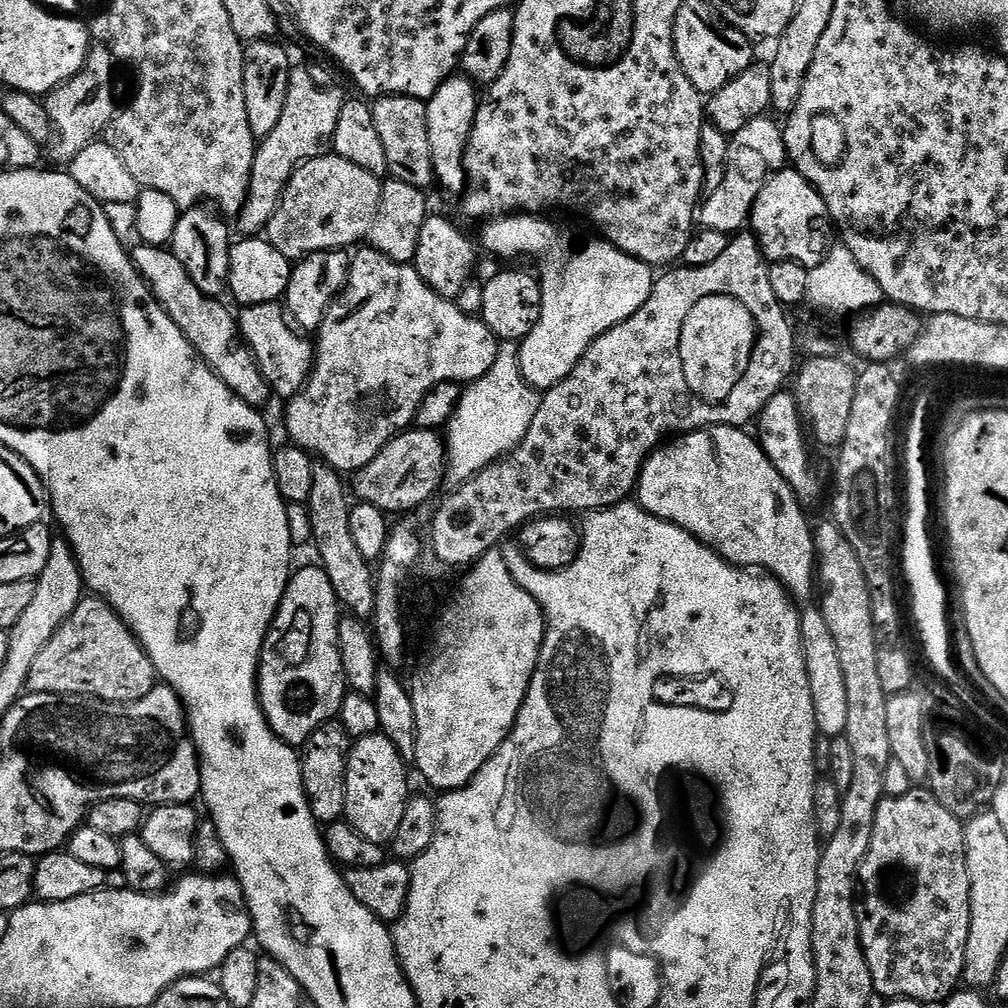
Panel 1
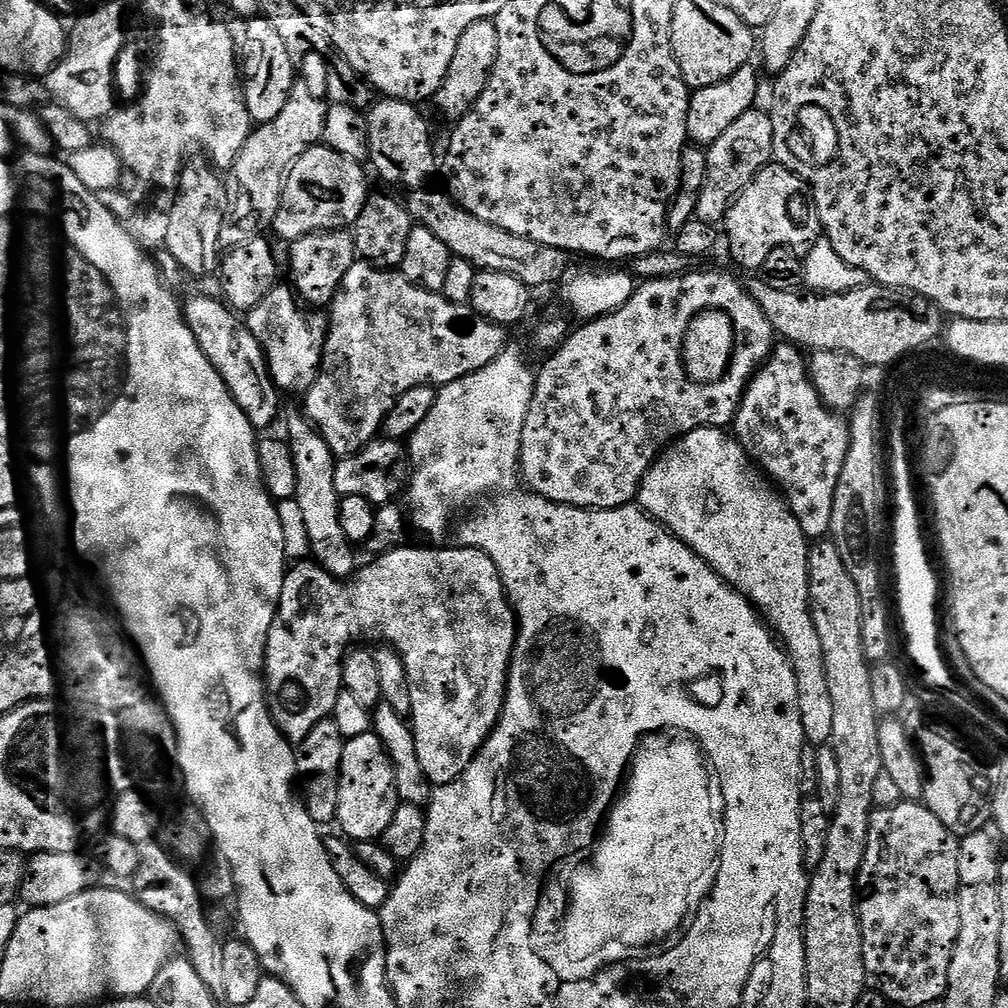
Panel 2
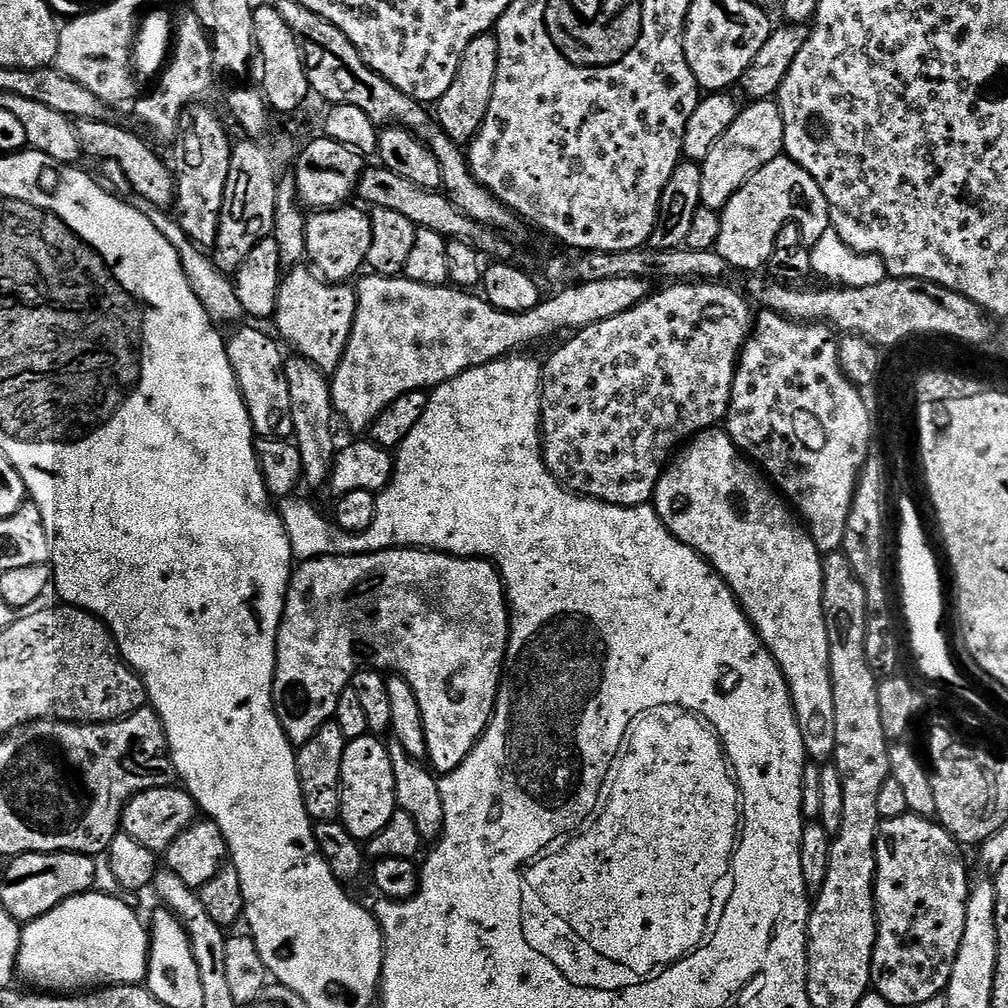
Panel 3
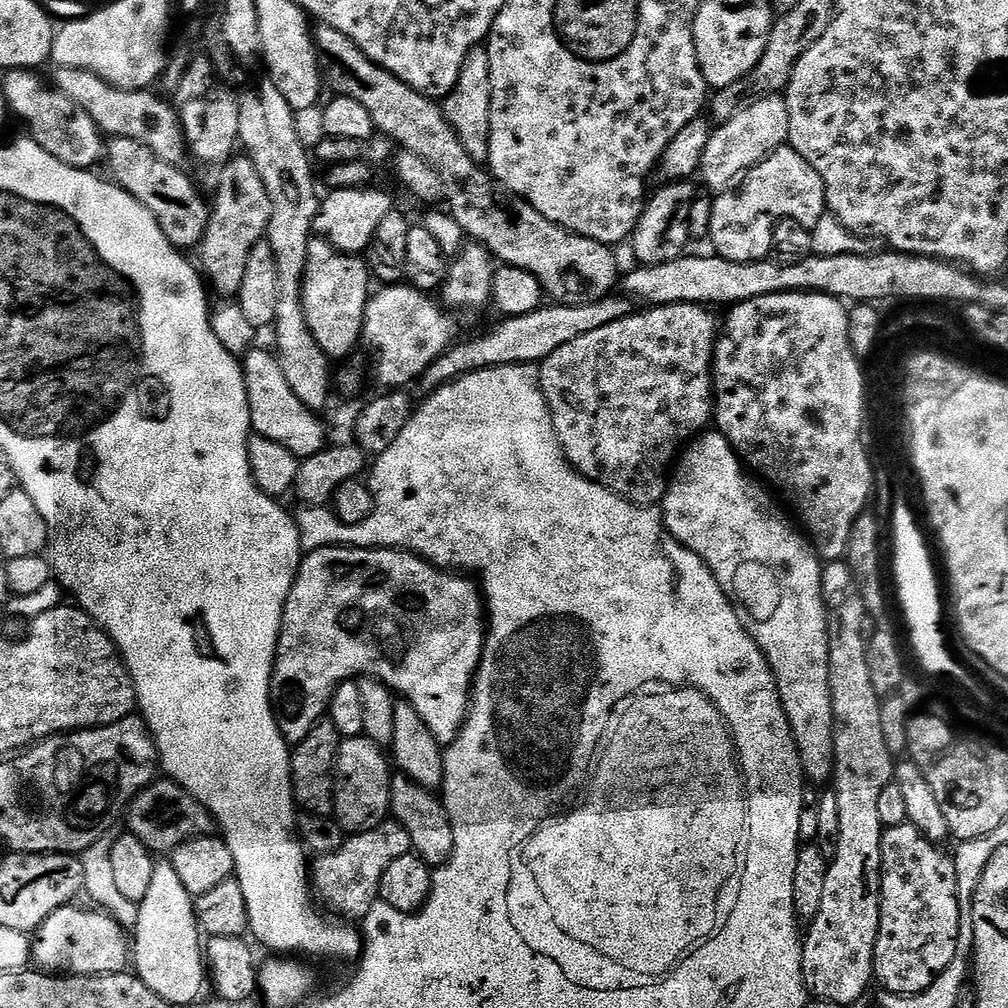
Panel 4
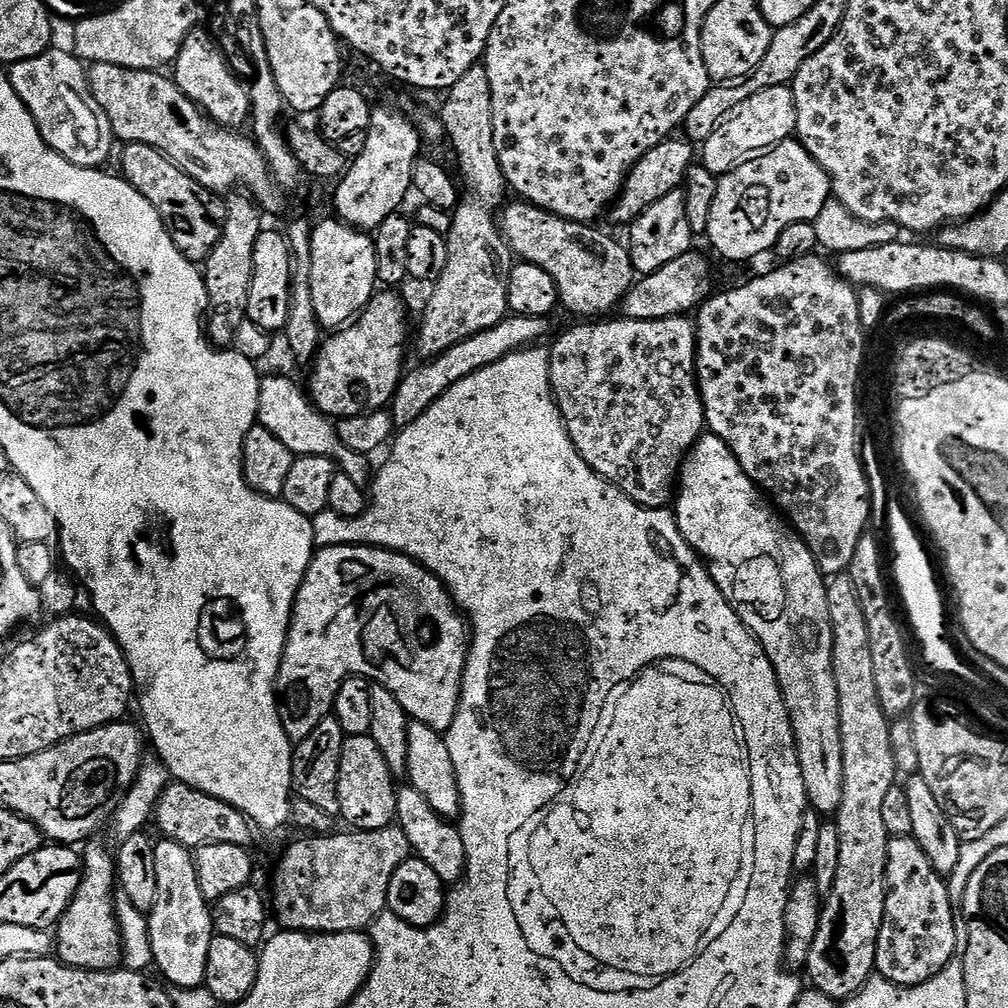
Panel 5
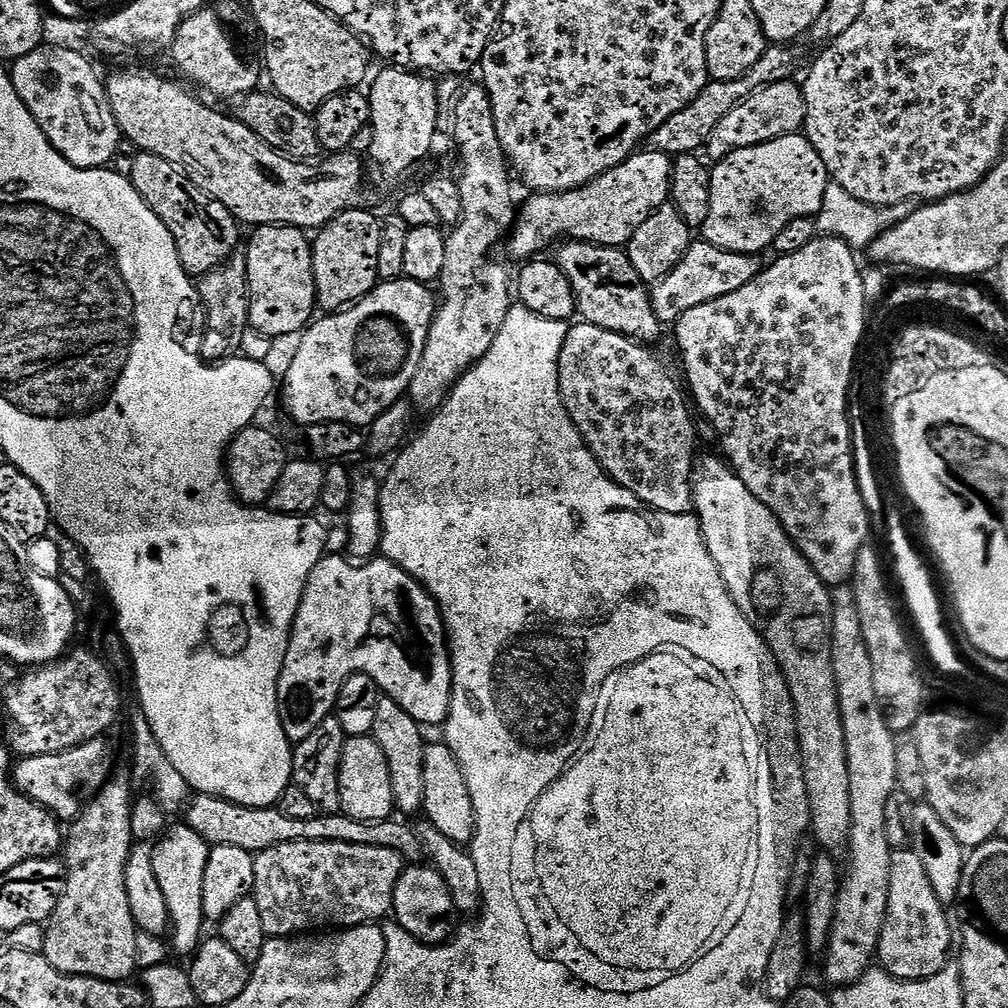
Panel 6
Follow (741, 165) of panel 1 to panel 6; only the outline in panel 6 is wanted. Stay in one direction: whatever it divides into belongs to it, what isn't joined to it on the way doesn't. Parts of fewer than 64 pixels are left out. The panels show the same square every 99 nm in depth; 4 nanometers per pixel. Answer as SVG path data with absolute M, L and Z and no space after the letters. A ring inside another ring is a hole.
M789 78L782 82L774 82L762 86L758 91L751 92L730 114L726 114L714 126L706 145L707 159L715 162L729 154L736 148L754 146L762 142L770 142L779 136L790 136L799 133L804 127L806 118L806 102L804 90L795 79Z

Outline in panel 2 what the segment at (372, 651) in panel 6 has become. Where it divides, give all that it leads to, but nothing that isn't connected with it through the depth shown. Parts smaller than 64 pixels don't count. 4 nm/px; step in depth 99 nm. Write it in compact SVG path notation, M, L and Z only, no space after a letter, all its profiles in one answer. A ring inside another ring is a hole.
M396 546L387 553L388 560L380 560L377 564L368 564L359 569L349 579L340 579L336 576L332 576L331 573L323 567L319 562L311 562L312 564L304 564L308 562L300 562L300 564L291 569L284 577L284 589L282 590L282 598L280 599L280 608L276 611L276 621L272 623L272 629L268 635L268 650L266 653L266 691L270 697L270 707L272 709L272 717L276 719L276 724L280 728L280 731L288 737L289 741L299 742L306 739L310 734L310 730L314 730L314 726L318 726L318 722L329 719L334 710L334 706L338 702L341 691L344 688L344 657L348 655L350 649L353 647L352 644L355 640L380 640L376 642L383 642L387 647L396 649L400 653L402 662L406 666L408 671L408 679L412 682L412 710L410 713L411 719L414 721L414 731L416 734L416 745L418 746L418 758L422 761L422 770L426 770L426 778L434 786L439 786L441 784L449 784L454 782L461 774L467 770L467 768L472 765L473 760L475 760L478 753L480 753L481 748L484 747L488 737L492 735L495 731L497 724L500 723L500 716L504 713L504 700L508 697L508 682L509 682L509 672L512 669L512 656L516 649L516 635L518 633L518 617L516 615L515 607L511 600L508 599L508 591L504 589L504 582L500 577L500 571L498 566L494 564L492 559L487 556L482 550L477 548L465 548L463 546L455 546L456 548L400 548L401 546Z

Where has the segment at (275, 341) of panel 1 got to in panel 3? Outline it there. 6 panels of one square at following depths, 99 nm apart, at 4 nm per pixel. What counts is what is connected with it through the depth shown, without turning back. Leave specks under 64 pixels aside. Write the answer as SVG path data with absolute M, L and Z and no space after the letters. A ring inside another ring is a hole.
M292 266L287 269L280 281L274 323L280 331L279 339L285 345L288 343L295 355L308 360L322 373L336 372L342 362L342 354L346 354L355 317L355 287L344 282L329 282L308 266Z

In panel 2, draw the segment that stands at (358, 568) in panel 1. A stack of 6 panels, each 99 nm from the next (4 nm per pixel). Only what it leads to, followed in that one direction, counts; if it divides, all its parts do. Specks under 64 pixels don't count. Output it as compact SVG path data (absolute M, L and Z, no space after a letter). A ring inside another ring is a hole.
M296 410L288 416L286 424L288 433L286 439L292 447L295 464L298 466L298 490L296 499L302 510L303 522L307 526L308 541L313 557L323 565L332 576L349 579L355 575L356 564L355 545L350 543L341 520L341 495L337 490L336 474L337 457L323 433L307 415Z

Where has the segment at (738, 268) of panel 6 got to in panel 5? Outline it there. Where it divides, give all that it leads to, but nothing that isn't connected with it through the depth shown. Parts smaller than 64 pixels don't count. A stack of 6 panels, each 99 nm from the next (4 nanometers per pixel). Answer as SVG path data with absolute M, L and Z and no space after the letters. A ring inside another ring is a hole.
M693 250L682 254L682 258L674 258L670 266L662 266L662 270L654 274L640 276L633 283L632 289L624 296L619 311L625 320L674 318L691 313L693 309L713 295L713 292L712 264L699 250Z

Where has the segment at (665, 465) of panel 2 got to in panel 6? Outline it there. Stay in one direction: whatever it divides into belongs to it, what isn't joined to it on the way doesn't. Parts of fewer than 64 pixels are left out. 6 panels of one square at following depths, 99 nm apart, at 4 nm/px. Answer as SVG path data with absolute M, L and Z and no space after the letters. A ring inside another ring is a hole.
M701 455L692 466L692 506L694 515L700 522L700 533L706 542L706 550L710 554L710 558L714 558L714 566L718 566L718 574L722 574L722 582L726 582L730 598L734 598L738 610L742 610L744 617L759 630L760 636L768 643L768 648L774 654L774 658L778 662L778 666L782 670L782 674L788 683L790 698L792 699L792 705L796 711L796 736L800 740L800 757L802 758L802 766L804 767L806 790L808 791L810 814L812 815L812 823L810 825L811 835L816 835L816 840L824 847L821 849L823 849L825 853L843 853L848 847L848 831L852 825L850 822L850 770L846 762L846 734L842 730L842 718L840 717L838 694L836 693L834 670L832 669L834 613L832 611L832 594L829 585L825 584L822 578L818 578L818 574L812 568L812 564L799 552L796 548L796 543L788 537L786 530L780 525L779 518L776 517L766 505L762 502L758 502L758 498L754 498L754 494L750 494L746 482L742 482L742 478L738 478L731 467L729 467L719 455L717 455L718 457L702 456L703 455Z

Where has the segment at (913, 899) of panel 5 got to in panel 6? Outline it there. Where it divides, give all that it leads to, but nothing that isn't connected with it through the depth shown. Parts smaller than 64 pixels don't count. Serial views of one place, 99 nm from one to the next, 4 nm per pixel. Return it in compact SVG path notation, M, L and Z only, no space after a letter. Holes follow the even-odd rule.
M911 850L893 851L886 918L876 947L879 967L891 974L893 980L925 980L938 974L950 962L949 927L946 906L934 894L918 854Z

